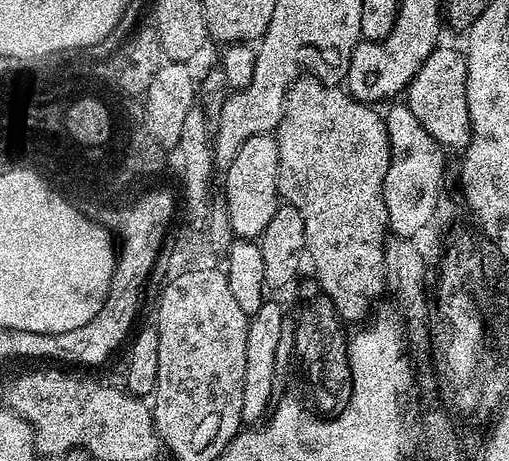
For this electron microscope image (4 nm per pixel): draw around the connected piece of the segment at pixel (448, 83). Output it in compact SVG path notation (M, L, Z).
M440 46L425 58L421 70L411 79L405 93L405 103L436 143L444 149L462 150L471 140L469 106L465 98L467 57L455 48Z

